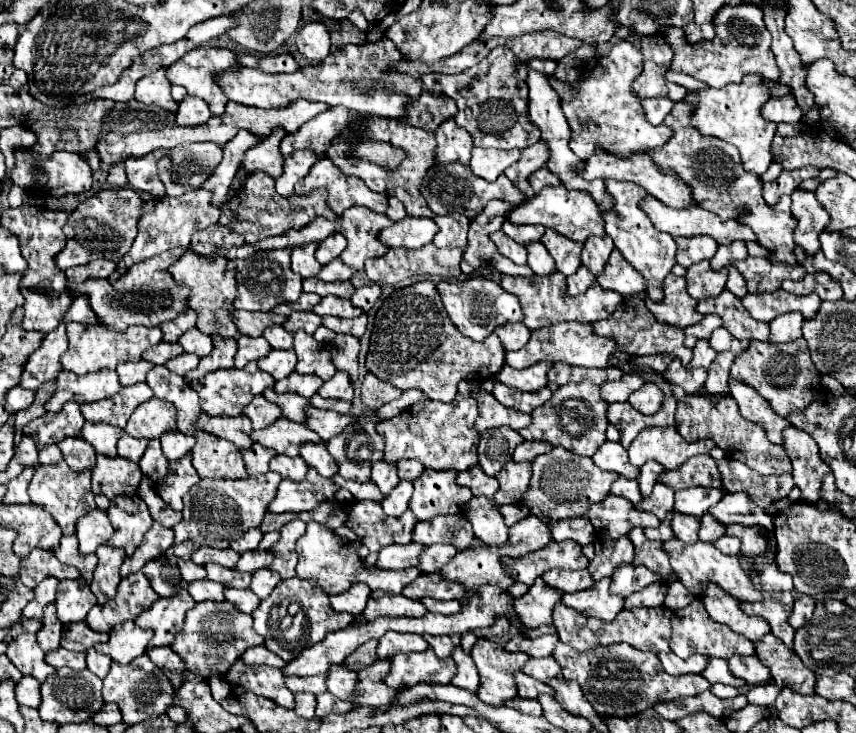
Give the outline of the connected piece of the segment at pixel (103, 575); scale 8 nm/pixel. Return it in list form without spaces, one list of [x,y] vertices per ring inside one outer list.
[[[103,544],[97,548],[95,554],[99,558],[99,564],[95,566],[95,572],[93,572],[91,592],[97,596],[97,602],[101,604],[113,598],[117,590],[117,582],[121,580],[119,568],[121,568],[121,562],[125,560],[125,550]]]

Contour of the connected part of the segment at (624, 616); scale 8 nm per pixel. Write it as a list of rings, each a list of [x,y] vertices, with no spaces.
[[[561,600],[555,604],[553,610],[553,626],[559,632],[559,640],[573,646],[575,650],[591,650],[599,644],[617,644],[627,642],[637,650],[651,650],[655,654],[669,652],[669,640],[671,640],[671,610],[661,608],[633,608],[633,610],[621,610],[613,622],[605,622],[599,618],[589,618],[583,614],[577,614],[577,610],[565,606]]]

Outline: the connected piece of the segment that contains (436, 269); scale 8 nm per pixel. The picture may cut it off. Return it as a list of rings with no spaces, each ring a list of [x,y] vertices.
[[[427,244],[419,250],[409,250],[409,248],[391,248],[385,256],[381,258],[373,258],[369,262],[365,262],[365,272],[369,276],[369,280],[377,282],[377,284],[397,284],[405,278],[413,278],[413,276],[433,276],[433,278],[443,278],[443,280],[451,280],[461,276],[459,270],[459,262],[461,262],[463,250],[461,248],[437,248],[435,244]]]

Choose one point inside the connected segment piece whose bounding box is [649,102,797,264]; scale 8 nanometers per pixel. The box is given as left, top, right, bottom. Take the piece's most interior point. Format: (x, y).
(720, 186)

